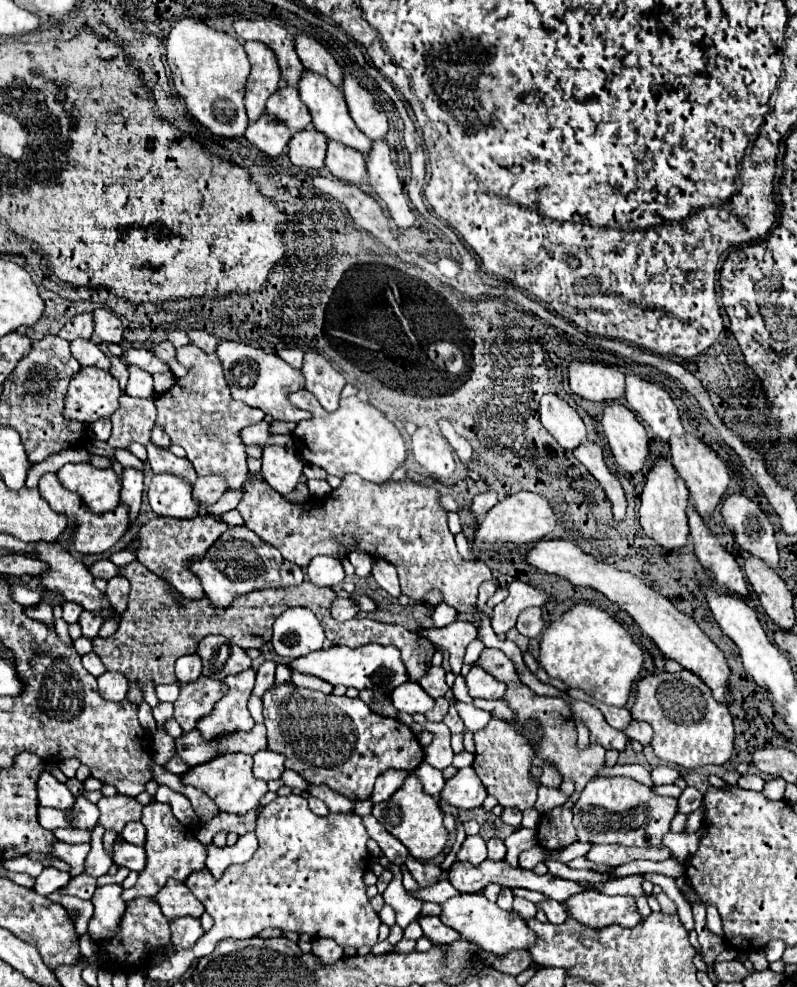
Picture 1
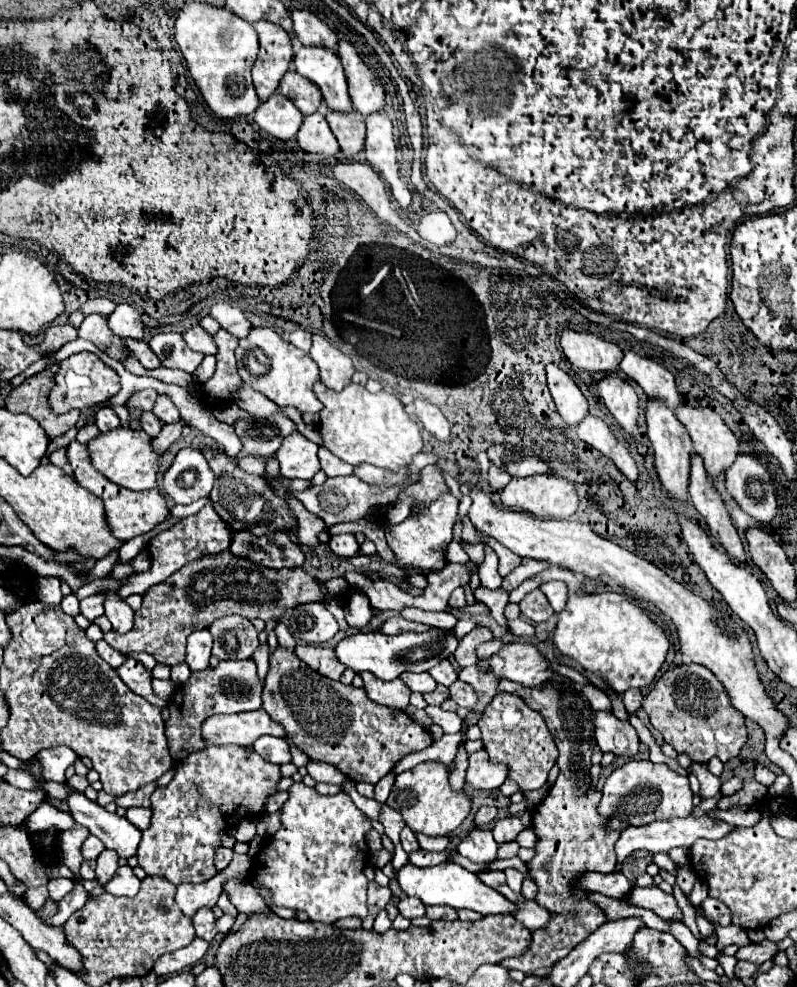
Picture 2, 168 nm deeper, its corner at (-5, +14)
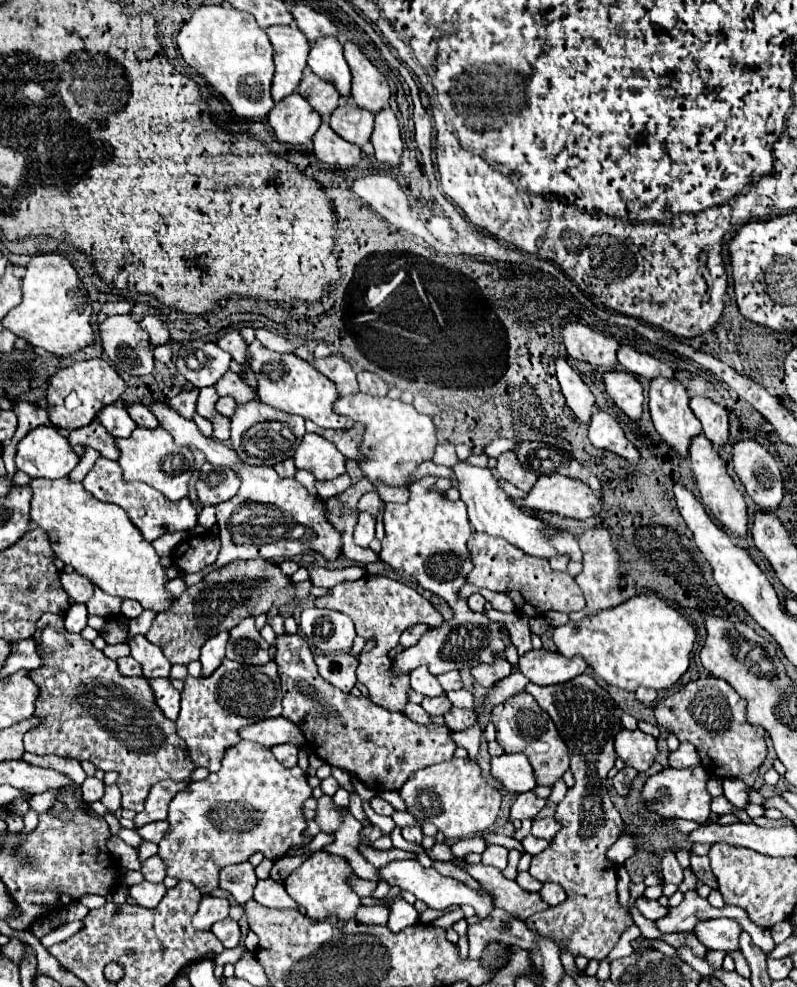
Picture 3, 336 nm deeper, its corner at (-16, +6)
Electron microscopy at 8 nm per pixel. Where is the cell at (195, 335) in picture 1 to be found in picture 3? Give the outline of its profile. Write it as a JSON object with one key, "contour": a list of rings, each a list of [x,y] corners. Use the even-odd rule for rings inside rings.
{"contour":[[[256,328],[254,330],[256,334],[256,340],[266,346],[268,350],[276,350],[276,352],[294,352],[296,346],[292,342],[288,342],[284,336],[278,336],[274,334],[272,330],[266,330],[266,328]]]}

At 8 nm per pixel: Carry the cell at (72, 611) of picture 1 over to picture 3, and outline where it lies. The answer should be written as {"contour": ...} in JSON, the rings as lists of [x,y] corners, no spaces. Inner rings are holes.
{"contour":[[[72,604],[68,608],[66,616],[66,630],[68,632],[82,632],[88,624],[88,612],[86,612],[86,604]]]}

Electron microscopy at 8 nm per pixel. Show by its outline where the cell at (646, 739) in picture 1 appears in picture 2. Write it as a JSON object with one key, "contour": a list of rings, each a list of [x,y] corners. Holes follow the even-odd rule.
{"contour":[[[629,688],[623,692],[623,704],[625,704],[627,712],[631,712],[631,714],[641,708],[641,700],[643,700],[643,696],[641,696],[639,688]]]}

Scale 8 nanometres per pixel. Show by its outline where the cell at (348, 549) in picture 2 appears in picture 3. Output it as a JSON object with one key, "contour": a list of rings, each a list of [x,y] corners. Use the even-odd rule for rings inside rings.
{"contour":[[[362,512],[360,518],[358,518],[358,524],[354,528],[354,542],[362,548],[366,548],[372,540],[374,540],[374,524],[376,520],[368,514],[368,512]]]}

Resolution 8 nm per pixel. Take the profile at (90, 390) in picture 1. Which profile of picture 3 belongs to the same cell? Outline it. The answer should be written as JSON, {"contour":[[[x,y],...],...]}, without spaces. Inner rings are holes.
{"contour":[[[90,358],[82,362],[74,362],[68,368],[56,372],[48,386],[48,414],[54,426],[64,430],[76,430],[88,426],[94,416],[108,404],[114,404],[126,392],[124,380],[118,372],[102,358]]]}

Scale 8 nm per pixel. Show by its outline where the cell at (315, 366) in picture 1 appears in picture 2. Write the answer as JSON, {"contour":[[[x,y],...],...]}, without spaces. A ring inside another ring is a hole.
{"contour":[[[313,334],[313,346],[309,350],[309,356],[315,360],[315,364],[321,370],[321,382],[335,390],[341,392],[347,384],[351,384],[351,376],[355,372],[351,358],[345,356],[341,350],[329,344],[327,338]]]}

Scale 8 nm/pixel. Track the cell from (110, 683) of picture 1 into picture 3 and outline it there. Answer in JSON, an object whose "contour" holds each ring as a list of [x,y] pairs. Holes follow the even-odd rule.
{"contour":[[[146,678],[152,692],[154,692],[154,700],[160,706],[160,710],[170,718],[176,720],[178,718],[178,710],[180,710],[180,692],[176,692],[170,684],[168,678]]]}

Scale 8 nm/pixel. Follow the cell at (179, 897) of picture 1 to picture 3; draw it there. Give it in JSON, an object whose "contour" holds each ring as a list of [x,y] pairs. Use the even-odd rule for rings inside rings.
{"contour":[[[202,896],[200,906],[194,914],[192,924],[198,930],[210,930],[214,922],[228,918],[228,900],[224,898],[214,898],[214,896]]]}

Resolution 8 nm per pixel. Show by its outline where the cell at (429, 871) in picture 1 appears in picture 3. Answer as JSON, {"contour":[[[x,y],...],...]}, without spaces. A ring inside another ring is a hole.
{"contour":[[[408,826],[408,828],[402,828],[402,836],[408,840],[408,842],[414,842],[414,844],[422,844],[422,838],[424,838],[424,834],[422,834],[422,830],[418,828],[418,826]]]}

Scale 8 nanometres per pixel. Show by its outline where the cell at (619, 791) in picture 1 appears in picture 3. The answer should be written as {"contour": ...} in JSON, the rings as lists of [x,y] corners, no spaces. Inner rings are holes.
{"contour":[[[702,766],[676,770],[664,768],[662,772],[650,776],[640,792],[640,804],[646,812],[658,814],[660,818],[686,818],[704,824],[710,816],[710,794],[706,792],[708,772]]]}

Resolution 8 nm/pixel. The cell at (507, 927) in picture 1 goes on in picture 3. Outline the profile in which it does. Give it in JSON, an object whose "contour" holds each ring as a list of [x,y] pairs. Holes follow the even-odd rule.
{"contour":[[[394,860],[394,862],[386,864],[384,868],[380,868],[380,876],[382,876],[382,880],[390,882],[392,886],[400,886],[402,890],[412,892],[418,900],[426,902],[434,910],[444,910],[444,908],[448,908],[452,904],[472,906],[474,908],[472,924],[482,922],[494,910],[494,896],[486,888],[474,890],[474,888],[470,888],[468,884],[464,884],[464,882],[460,882],[456,878],[448,878],[448,876],[438,874],[434,868],[424,868],[418,860]]]}

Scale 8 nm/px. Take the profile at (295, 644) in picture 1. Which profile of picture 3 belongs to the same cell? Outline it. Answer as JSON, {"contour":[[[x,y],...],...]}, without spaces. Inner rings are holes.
{"contour":[[[316,606],[302,610],[300,630],[306,642],[322,652],[350,650],[356,638],[352,620],[346,614],[334,610],[320,610]]]}

